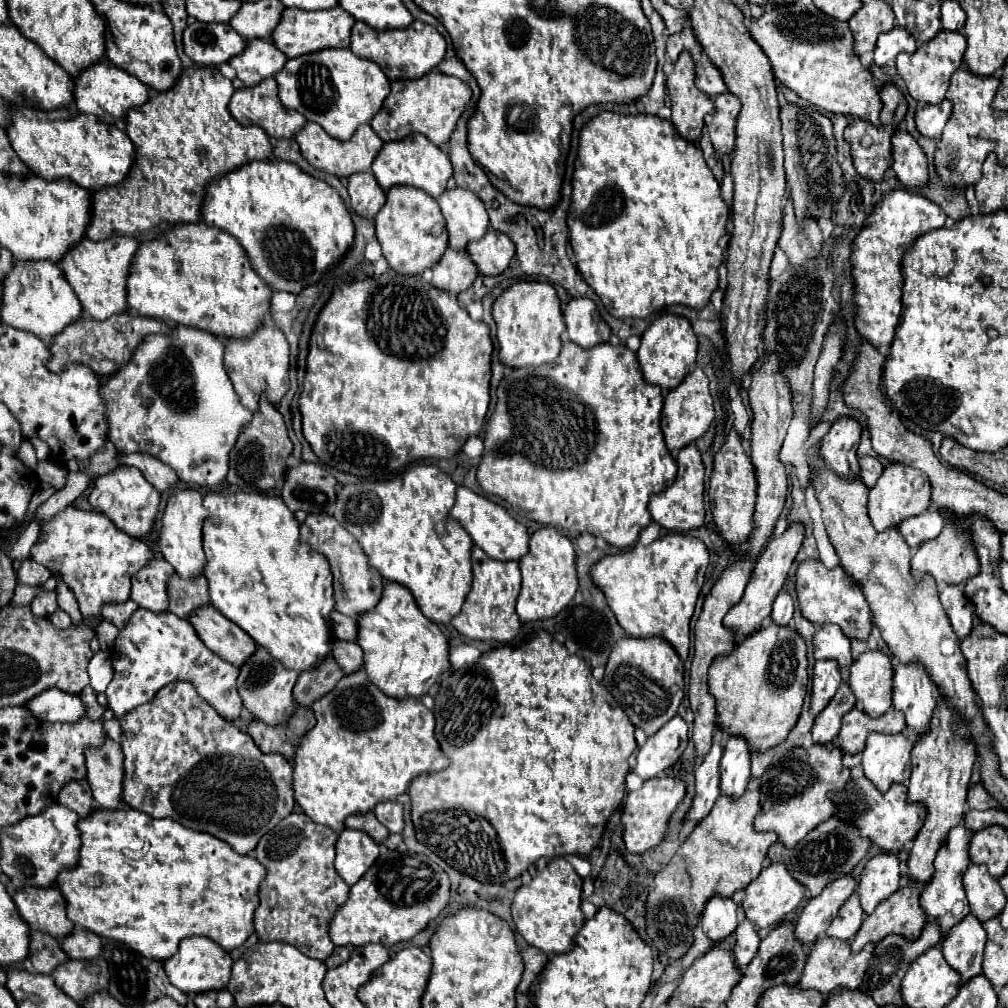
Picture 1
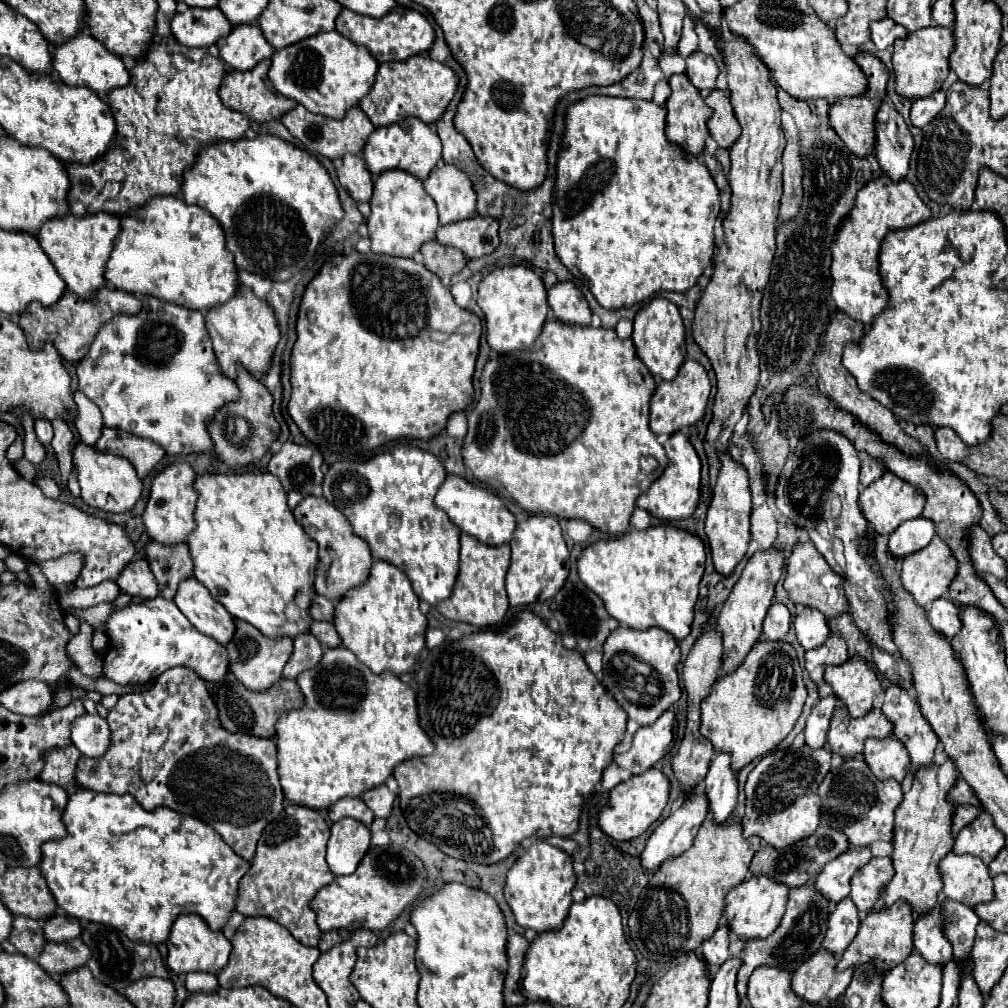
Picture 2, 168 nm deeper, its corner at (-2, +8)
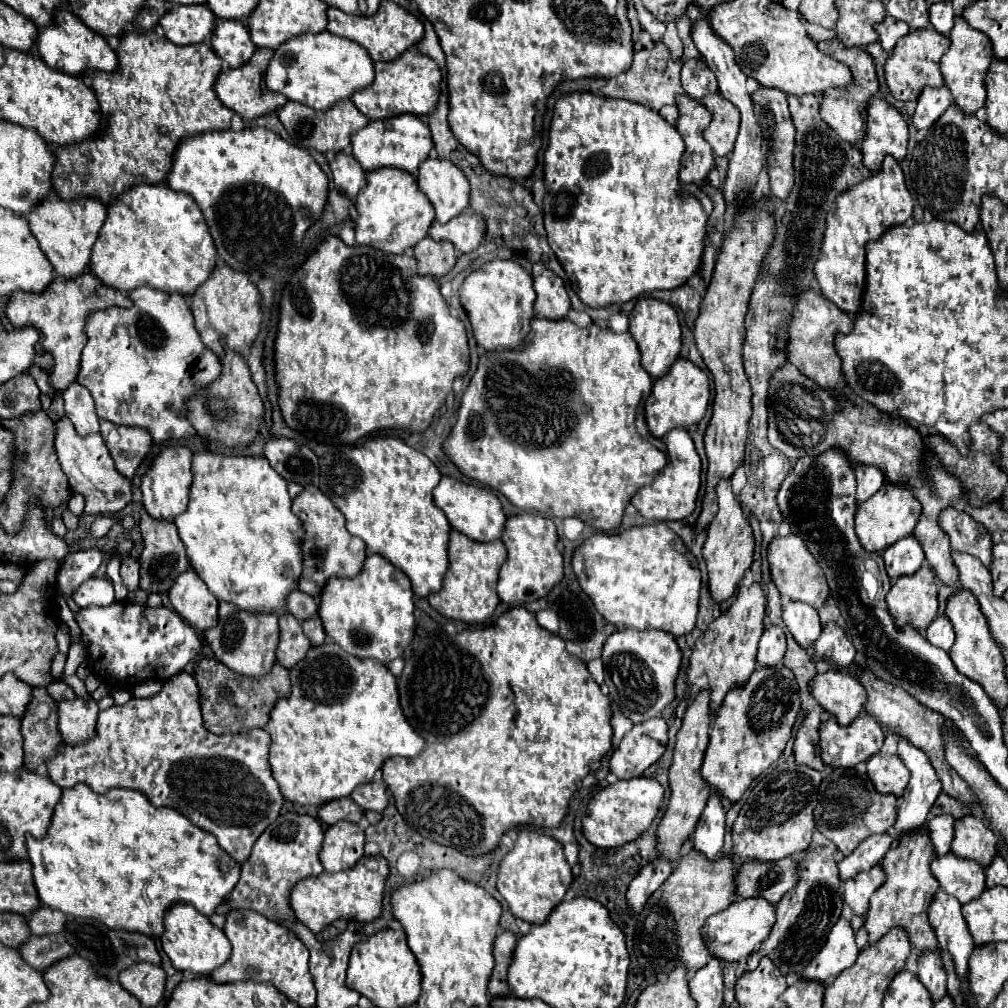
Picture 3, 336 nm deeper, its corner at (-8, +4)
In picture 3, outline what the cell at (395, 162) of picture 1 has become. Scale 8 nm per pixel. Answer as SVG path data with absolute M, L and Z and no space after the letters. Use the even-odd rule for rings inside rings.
M398 115L394 119L368 121L368 125L356 131L350 137L350 141L352 141L352 153L356 155L356 161L362 165L364 171L380 167L396 167L412 175L416 175L420 163L428 157L430 149L434 147L428 125L416 115Z

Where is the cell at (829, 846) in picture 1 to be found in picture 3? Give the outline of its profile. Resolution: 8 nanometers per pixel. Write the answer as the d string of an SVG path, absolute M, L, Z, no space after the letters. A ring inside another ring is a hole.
M800 855L772 863L742 863L736 871L736 897L762 897L768 899L768 903L776 905L782 899L782 895L798 883L798 859Z

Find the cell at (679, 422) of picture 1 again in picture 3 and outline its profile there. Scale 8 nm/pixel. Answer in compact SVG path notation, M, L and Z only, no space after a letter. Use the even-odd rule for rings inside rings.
M676 359L670 371L654 381L652 391L644 401L646 425L654 437L662 439L674 427L688 427L688 425L698 423L706 413L708 399L710 399L708 375L702 369L698 369L692 361Z

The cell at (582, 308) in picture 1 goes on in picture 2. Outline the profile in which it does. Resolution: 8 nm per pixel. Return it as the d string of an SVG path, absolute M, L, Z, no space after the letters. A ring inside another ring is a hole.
M556 283L548 291L548 305L554 313L554 317L562 323L570 325L592 325L592 309L582 295L582 291L574 283Z

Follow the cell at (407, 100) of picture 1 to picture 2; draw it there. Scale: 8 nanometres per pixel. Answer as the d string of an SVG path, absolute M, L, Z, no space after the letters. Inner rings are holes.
M416 55L406 61L380 65L376 83L372 91L360 101L360 107L370 117L374 127L386 127L398 123L402 117L418 117L424 123L434 125L442 119L456 91L458 91L458 75L452 67L430 59L428 55Z

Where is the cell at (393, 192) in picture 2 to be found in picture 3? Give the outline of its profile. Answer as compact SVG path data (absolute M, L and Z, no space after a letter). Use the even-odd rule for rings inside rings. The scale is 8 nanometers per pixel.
M374 169L366 175L366 187L354 203L358 219L354 225L356 243L376 247L384 253L404 253L428 235L434 221L434 207L420 191L416 177L402 169Z

